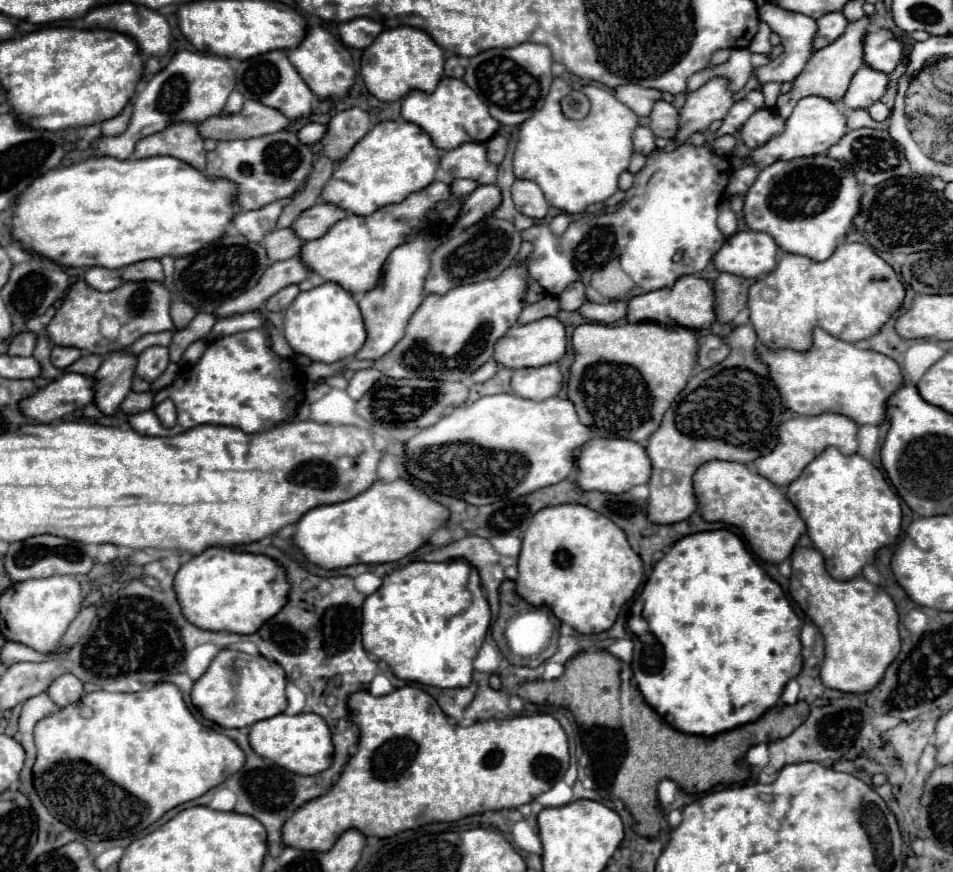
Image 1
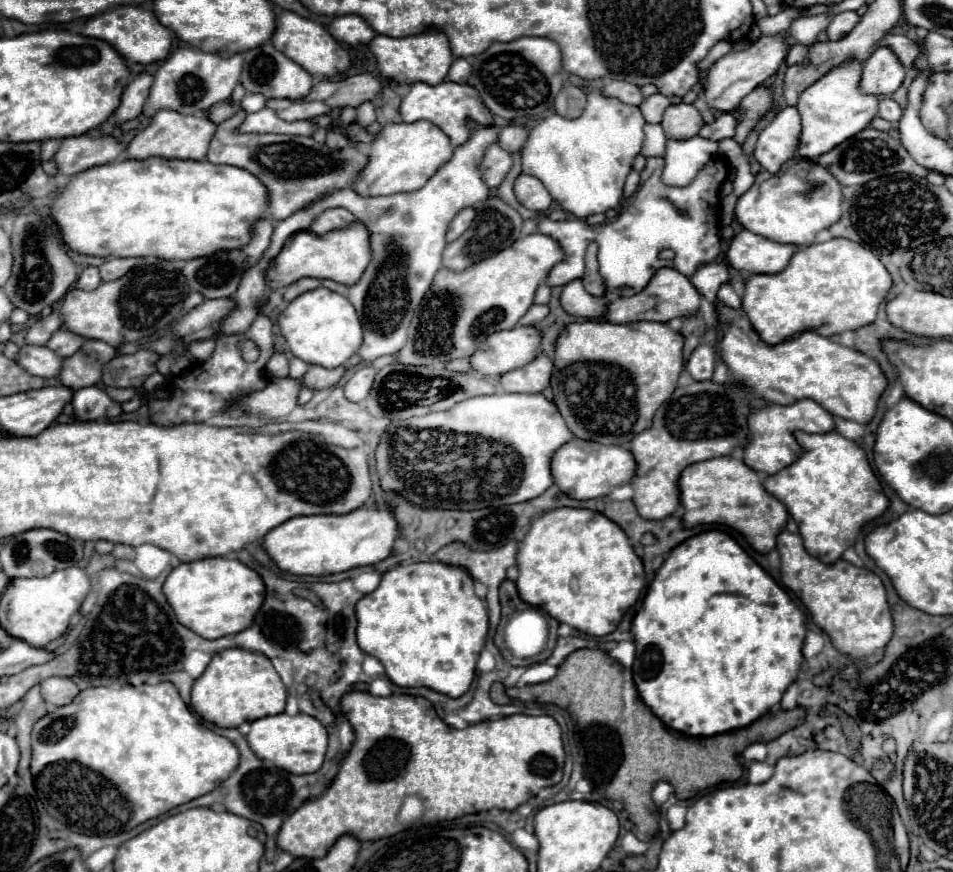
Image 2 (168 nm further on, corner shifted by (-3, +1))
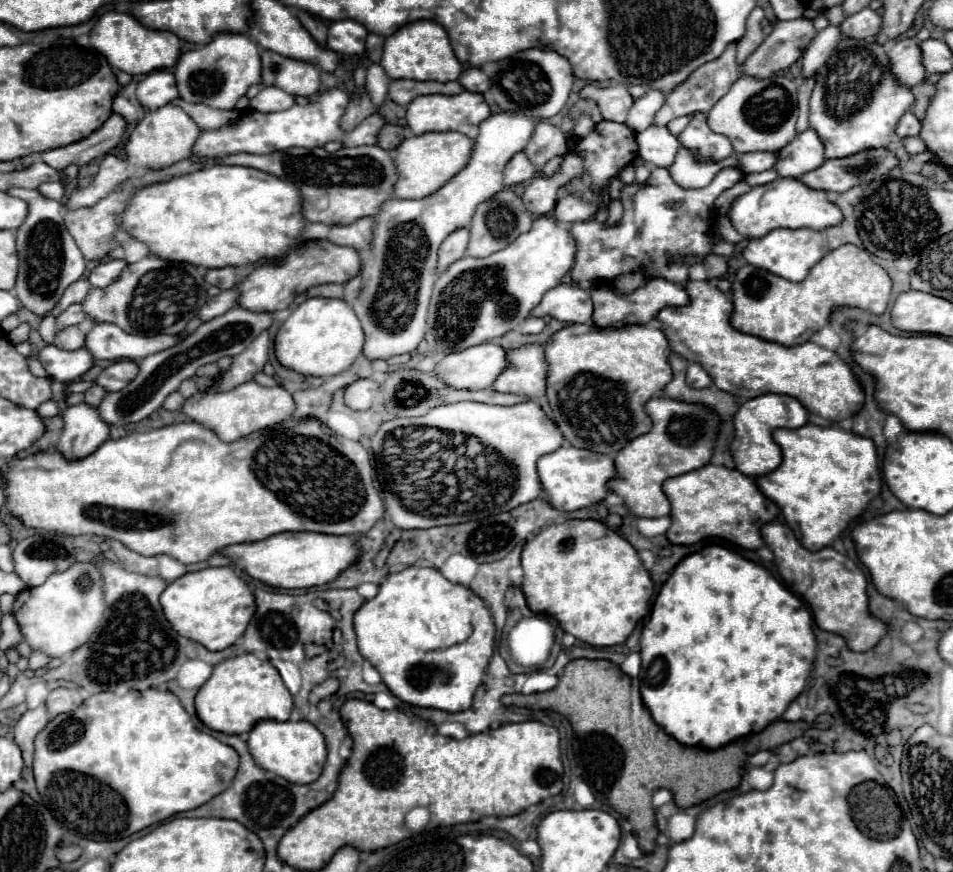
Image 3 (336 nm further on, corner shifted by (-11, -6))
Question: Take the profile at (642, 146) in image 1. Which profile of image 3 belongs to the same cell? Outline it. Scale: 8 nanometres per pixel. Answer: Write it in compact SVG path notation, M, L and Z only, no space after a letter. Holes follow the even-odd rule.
M652 125L636 135L638 141L638 155L656 167L670 167L674 163L674 157L680 149L678 137L674 137L668 127Z

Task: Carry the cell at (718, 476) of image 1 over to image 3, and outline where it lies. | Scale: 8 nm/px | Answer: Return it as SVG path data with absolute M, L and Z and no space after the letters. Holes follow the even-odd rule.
M712 463L668 479L664 483L664 493L672 503L672 527L666 535L670 543L676 545L694 545L706 537L722 537L754 551L766 545L760 535L762 525L774 521L780 513L776 503L760 493L754 477Z

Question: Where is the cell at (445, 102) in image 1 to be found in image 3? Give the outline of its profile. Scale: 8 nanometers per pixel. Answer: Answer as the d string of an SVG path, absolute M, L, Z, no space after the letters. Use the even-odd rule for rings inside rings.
M462 91L458 95L422 95L408 105L406 121L414 135L428 131L458 131L470 139L478 135L478 123L490 117L490 107L484 101L484 95Z

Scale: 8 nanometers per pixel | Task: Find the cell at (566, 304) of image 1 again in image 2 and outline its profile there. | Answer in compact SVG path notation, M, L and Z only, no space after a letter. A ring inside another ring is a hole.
M591 242L586 252L586 276L584 276L582 282L584 282L584 288L586 288L592 296L604 296L604 294L606 294L606 282L604 282L604 278L598 274L597 251L597 243Z

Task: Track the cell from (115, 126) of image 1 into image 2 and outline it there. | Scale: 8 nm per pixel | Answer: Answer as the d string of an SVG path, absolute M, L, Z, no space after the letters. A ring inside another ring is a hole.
M140 72L138 76L134 76L134 80L124 88L120 106L114 112L116 122L132 120L142 112L152 82L154 82L154 76L150 72Z

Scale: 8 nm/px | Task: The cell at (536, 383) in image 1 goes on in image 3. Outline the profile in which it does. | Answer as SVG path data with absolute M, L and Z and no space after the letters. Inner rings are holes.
M526 345L510 353L510 369L494 381L494 389L500 393L524 395L538 399L546 393L548 361L542 345Z

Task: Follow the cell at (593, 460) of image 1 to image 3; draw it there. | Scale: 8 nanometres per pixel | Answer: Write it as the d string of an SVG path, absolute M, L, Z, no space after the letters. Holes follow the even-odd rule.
M564 445L554 453L548 453L538 461L538 475L544 491L550 495L550 503L560 511L576 511L600 503L610 493L608 481L616 477L614 459L604 453L594 453L588 449L574 449Z

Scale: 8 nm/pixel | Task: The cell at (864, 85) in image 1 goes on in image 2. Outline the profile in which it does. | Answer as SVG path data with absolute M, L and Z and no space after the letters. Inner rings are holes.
M882 44L864 64L860 90L866 94L890 96L900 88L904 76L906 70L898 56L890 50L890 46Z

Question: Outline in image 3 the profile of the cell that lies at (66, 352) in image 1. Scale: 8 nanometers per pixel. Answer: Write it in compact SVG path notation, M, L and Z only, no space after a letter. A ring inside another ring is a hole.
M70 327L70 329L62 329L60 333L56 333L54 345L58 349L66 349L66 351L76 351L82 349L86 345L86 335L78 329L78 327Z

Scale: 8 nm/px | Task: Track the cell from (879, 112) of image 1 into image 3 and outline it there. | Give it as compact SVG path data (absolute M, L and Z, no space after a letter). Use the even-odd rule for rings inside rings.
M906 111L896 125L896 135L908 137L908 135L918 135L918 133L920 133L920 121L910 111Z

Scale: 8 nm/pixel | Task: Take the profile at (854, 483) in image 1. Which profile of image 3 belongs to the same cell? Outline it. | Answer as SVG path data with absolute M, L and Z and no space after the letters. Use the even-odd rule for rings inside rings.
M808 423L800 429L778 429L774 431L774 441L782 447L784 461L776 471L758 477L758 487L768 499L772 499L780 507L786 523L808 551L820 551L822 547L830 547L836 539L842 537L848 525L862 515L868 503L880 495L882 479L878 473L874 443L856 433L842 431L840 427L818 427L814 423Z

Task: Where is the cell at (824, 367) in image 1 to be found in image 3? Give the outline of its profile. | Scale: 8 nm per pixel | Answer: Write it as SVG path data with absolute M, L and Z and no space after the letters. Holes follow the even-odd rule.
M688 281L686 291L690 295L690 305L666 307L658 313L658 319L664 323L664 333L672 351L688 361L698 361L710 373L718 389L740 399L754 399L766 393L790 395L800 399L810 413L836 423L854 417L864 407L862 383L836 351L824 349L812 341L784 347L746 335L726 321L726 305L732 305L732 299L718 291L714 283Z

